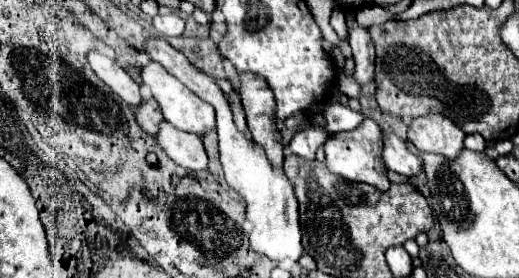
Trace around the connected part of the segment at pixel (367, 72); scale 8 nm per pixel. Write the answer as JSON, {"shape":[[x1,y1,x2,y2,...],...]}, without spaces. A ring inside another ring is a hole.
{"shape":[[354,27,350,31,348,41,356,61,356,71,354,71,356,83,358,85,372,83,374,81,374,45,368,31,362,27]]}

